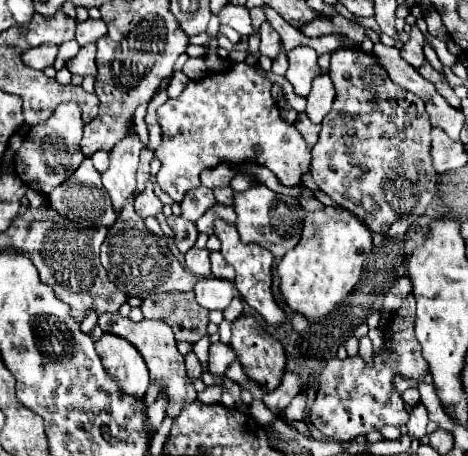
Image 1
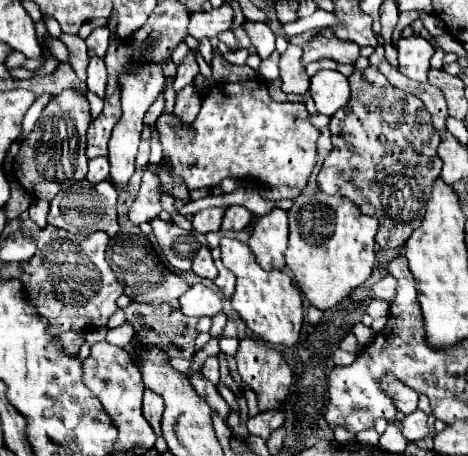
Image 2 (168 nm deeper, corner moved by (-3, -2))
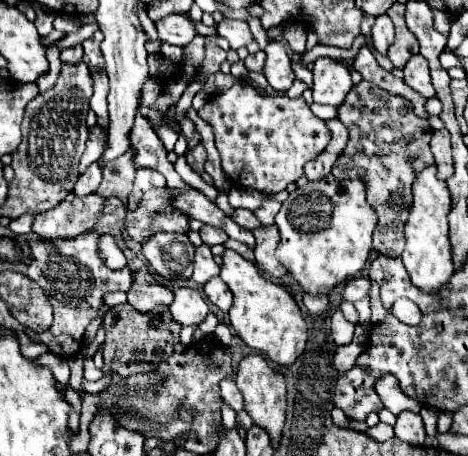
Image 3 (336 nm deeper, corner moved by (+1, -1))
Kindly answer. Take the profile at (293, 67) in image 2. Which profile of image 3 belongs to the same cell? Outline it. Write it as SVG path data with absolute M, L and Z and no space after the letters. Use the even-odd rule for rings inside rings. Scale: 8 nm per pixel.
M271 41L265 49L267 59L263 67L263 75L267 83L277 91L287 91L295 79L289 55L285 51L285 45L281 41Z

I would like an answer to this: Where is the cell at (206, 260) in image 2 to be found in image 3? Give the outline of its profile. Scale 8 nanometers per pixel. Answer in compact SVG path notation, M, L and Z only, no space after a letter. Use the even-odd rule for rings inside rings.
M201 245L195 249L195 261L193 261L195 269L193 269L193 281L203 287L209 279L219 275L219 265L215 263L211 249L207 245Z

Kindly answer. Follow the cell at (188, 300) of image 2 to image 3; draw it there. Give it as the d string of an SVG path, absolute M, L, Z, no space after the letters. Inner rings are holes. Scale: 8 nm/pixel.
M177 289L175 291L175 299L169 305L169 311L173 315L173 319L179 325L199 325L205 315L209 313L209 305L203 299L203 295L195 289Z

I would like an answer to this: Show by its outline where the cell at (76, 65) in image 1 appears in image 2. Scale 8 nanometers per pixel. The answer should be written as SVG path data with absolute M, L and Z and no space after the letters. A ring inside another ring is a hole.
M91 56L89 66L87 66L87 88L95 92L97 96L105 98L105 88L107 88L107 70L103 58Z

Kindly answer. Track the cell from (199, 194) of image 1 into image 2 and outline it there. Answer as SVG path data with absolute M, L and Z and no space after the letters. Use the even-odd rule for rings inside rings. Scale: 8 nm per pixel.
M207 208L207 210L199 210L197 214L193 214L193 228L201 234L219 230L221 226L221 218L223 218L223 208Z

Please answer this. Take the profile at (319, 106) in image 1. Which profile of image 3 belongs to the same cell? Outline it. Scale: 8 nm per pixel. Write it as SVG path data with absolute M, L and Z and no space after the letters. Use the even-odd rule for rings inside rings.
M317 59L313 65L313 99L315 103L339 107L351 91L351 71L335 59Z

